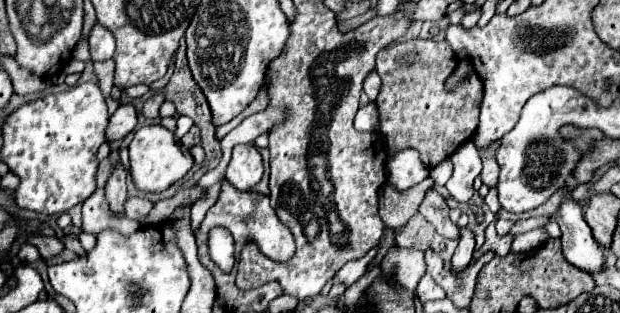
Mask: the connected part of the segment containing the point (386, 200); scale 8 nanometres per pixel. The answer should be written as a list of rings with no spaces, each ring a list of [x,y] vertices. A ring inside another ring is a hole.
[[[426,181],[424,185],[416,185],[404,193],[398,193],[396,189],[392,189],[388,183],[384,185],[382,189],[382,195],[380,195],[380,217],[382,221],[396,229],[396,227],[404,227],[410,217],[418,211],[420,203],[422,203],[422,191],[426,193],[428,189],[432,189],[434,183],[432,181]]]

